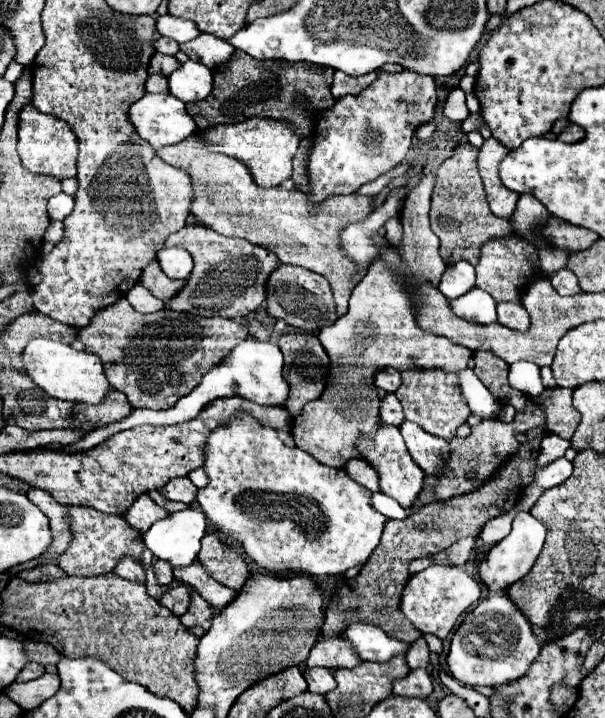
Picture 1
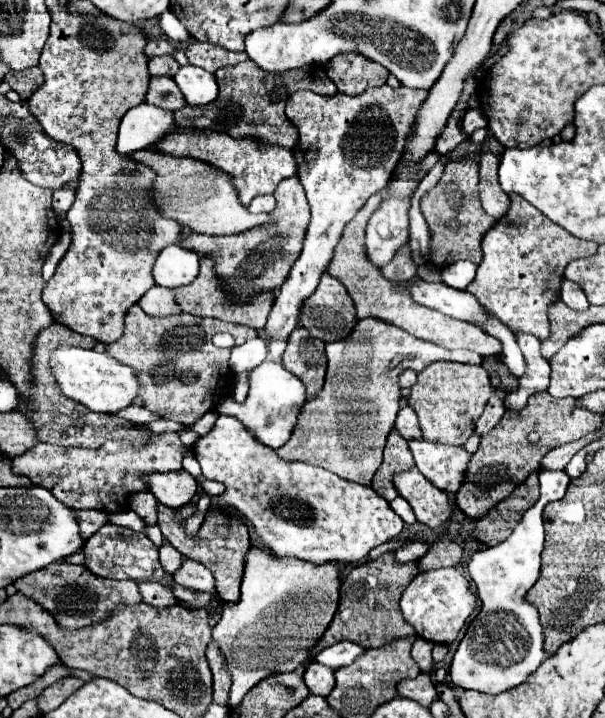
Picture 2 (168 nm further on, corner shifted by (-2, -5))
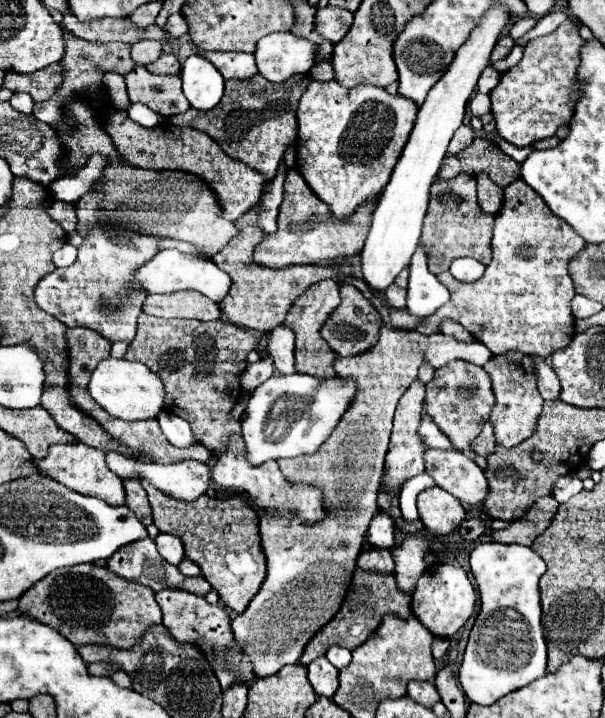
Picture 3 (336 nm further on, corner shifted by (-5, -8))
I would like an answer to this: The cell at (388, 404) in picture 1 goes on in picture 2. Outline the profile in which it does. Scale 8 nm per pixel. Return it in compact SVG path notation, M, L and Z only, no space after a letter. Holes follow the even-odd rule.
M404 406L398 410L398 416L396 416L396 424L394 428L398 430L398 434L406 440L410 438L420 438L420 428L418 428L418 418L416 418L416 412L410 408L410 406Z

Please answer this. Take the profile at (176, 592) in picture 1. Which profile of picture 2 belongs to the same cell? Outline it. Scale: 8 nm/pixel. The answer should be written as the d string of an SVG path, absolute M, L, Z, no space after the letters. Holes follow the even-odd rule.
M106 522L94 536L88 538L88 542L82 548L84 554L84 566L100 578L116 578L116 580L154 580L166 588L174 590L174 596L188 606L190 610L200 610L206 608L212 600L210 594L204 592L194 592L194 590L186 590L178 584L174 584L174 580L162 570L160 560L158 560L158 548L152 544L152 540L144 534L144 532L134 532L130 528L122 528L116 524Z

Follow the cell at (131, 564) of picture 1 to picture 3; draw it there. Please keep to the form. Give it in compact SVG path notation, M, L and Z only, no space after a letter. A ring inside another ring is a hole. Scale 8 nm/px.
M165 589L157 593L155 599L163 611L163 625L167 627L171 637L179 643L191 643L207 655L207 661L211 663L213 673L219 679L223 691L227 691L235 683L253 685L257 681L257 677L253 675L253 663L235 641L231 631L231 617L221 605L211 605L205 601L205 597L197 597L181 589L175 591Z

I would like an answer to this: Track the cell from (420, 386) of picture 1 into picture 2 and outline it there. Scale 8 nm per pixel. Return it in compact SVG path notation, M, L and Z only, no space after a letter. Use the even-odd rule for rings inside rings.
M434 362L418 374L418 380L410 388L406 402L418 416L422 438L430 442L462 446L474 432L474 424L492 394L494 390L490 390L490 378L482 366Z

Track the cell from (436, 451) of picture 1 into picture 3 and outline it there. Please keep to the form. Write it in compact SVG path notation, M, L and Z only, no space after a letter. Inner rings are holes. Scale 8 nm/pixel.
M429 449L425 459L425 471L429 471L441 489L449 491L465 505L483 505L489 487L487 479L465 453Z

